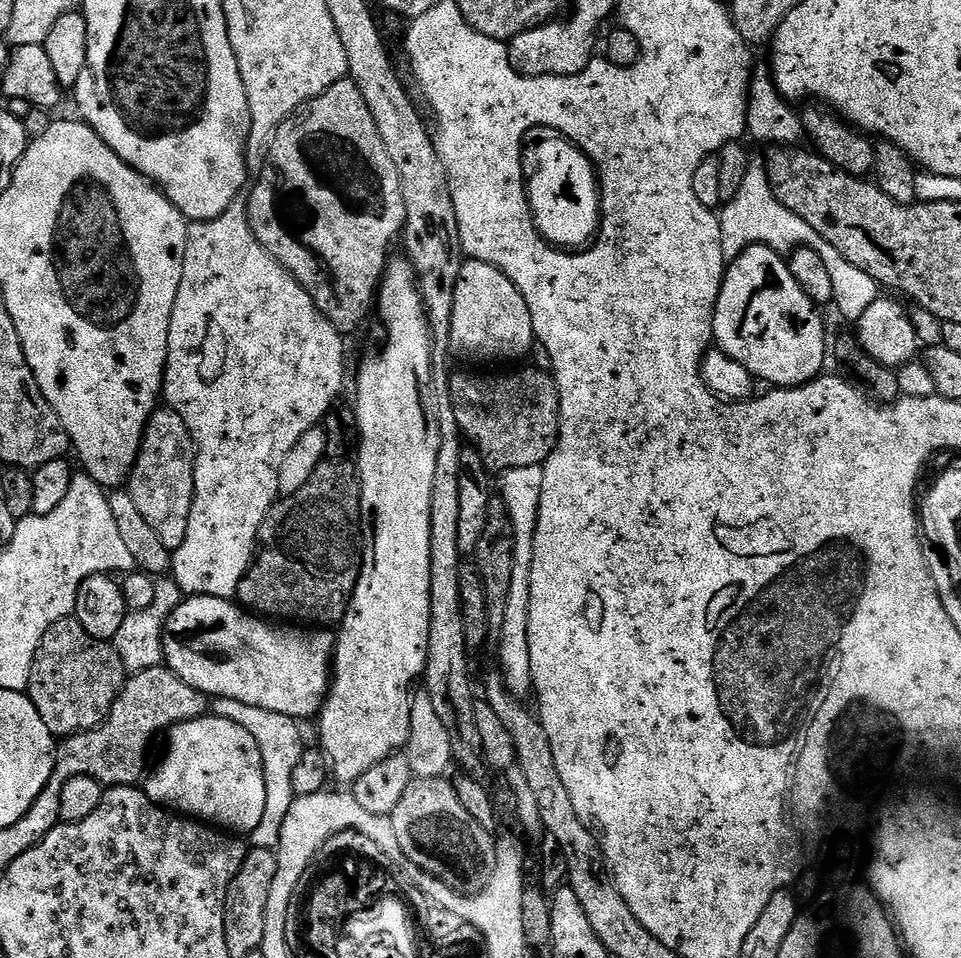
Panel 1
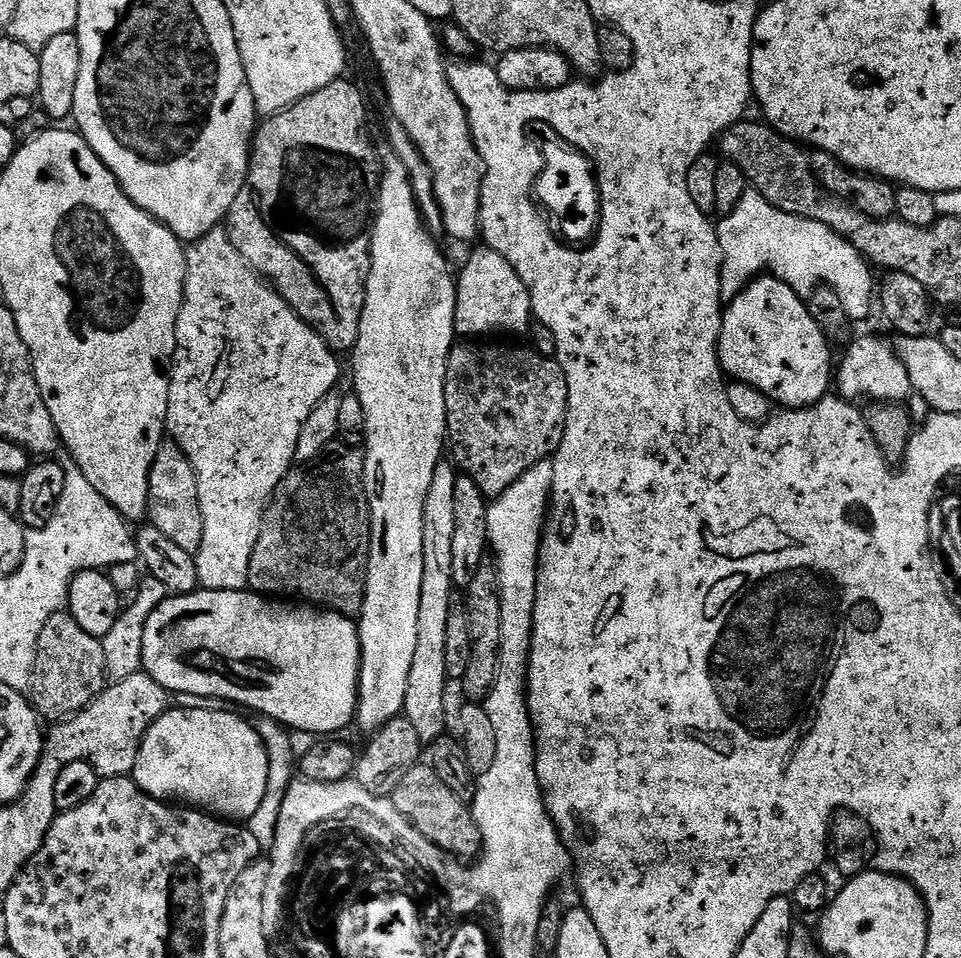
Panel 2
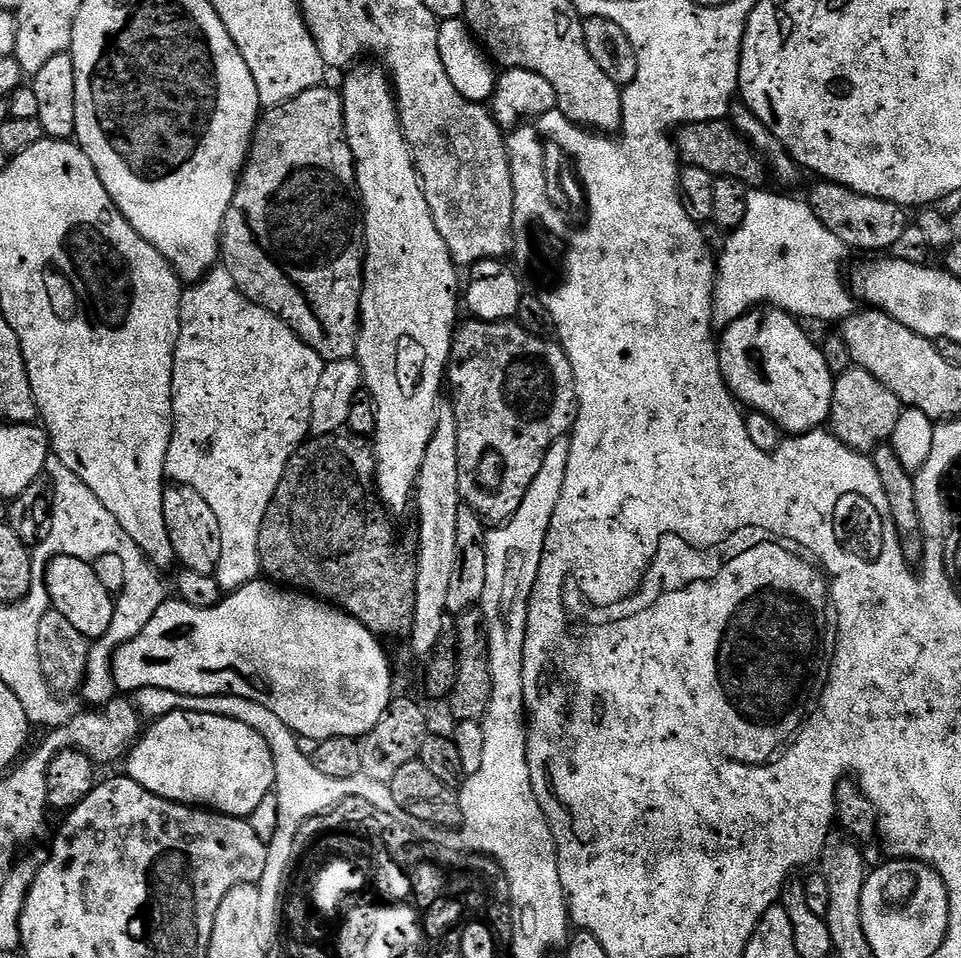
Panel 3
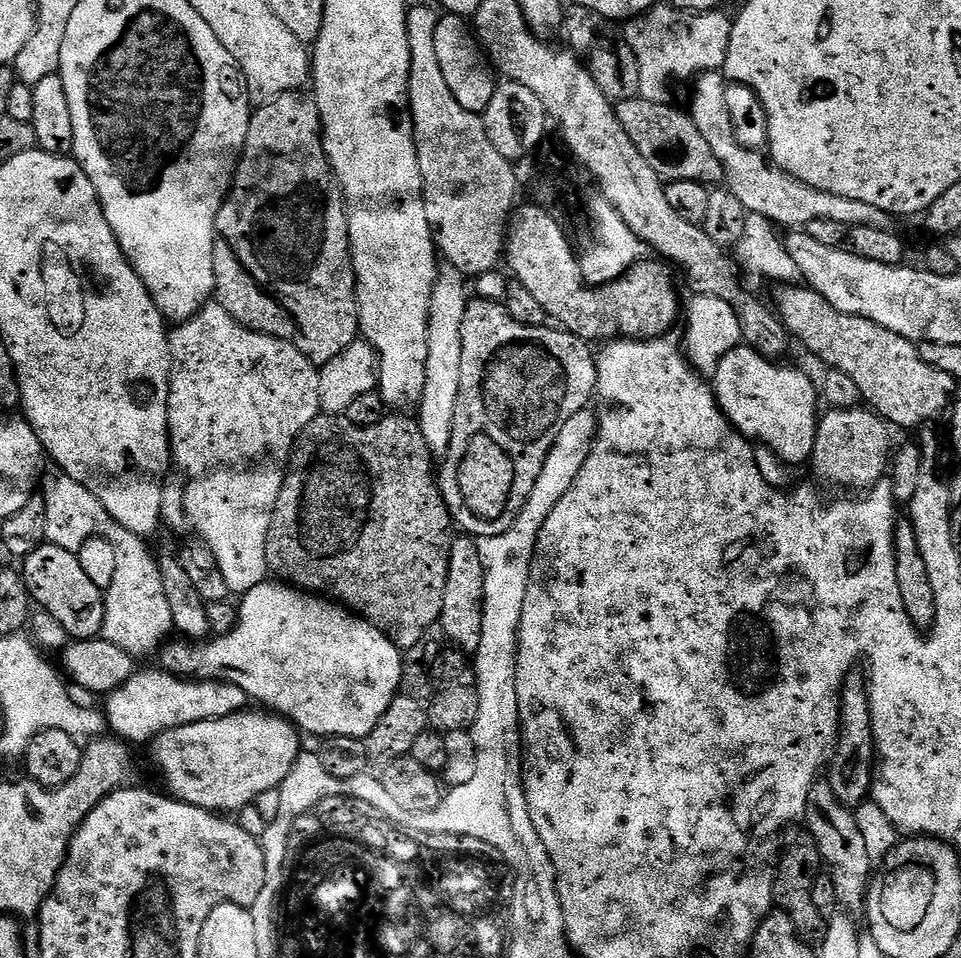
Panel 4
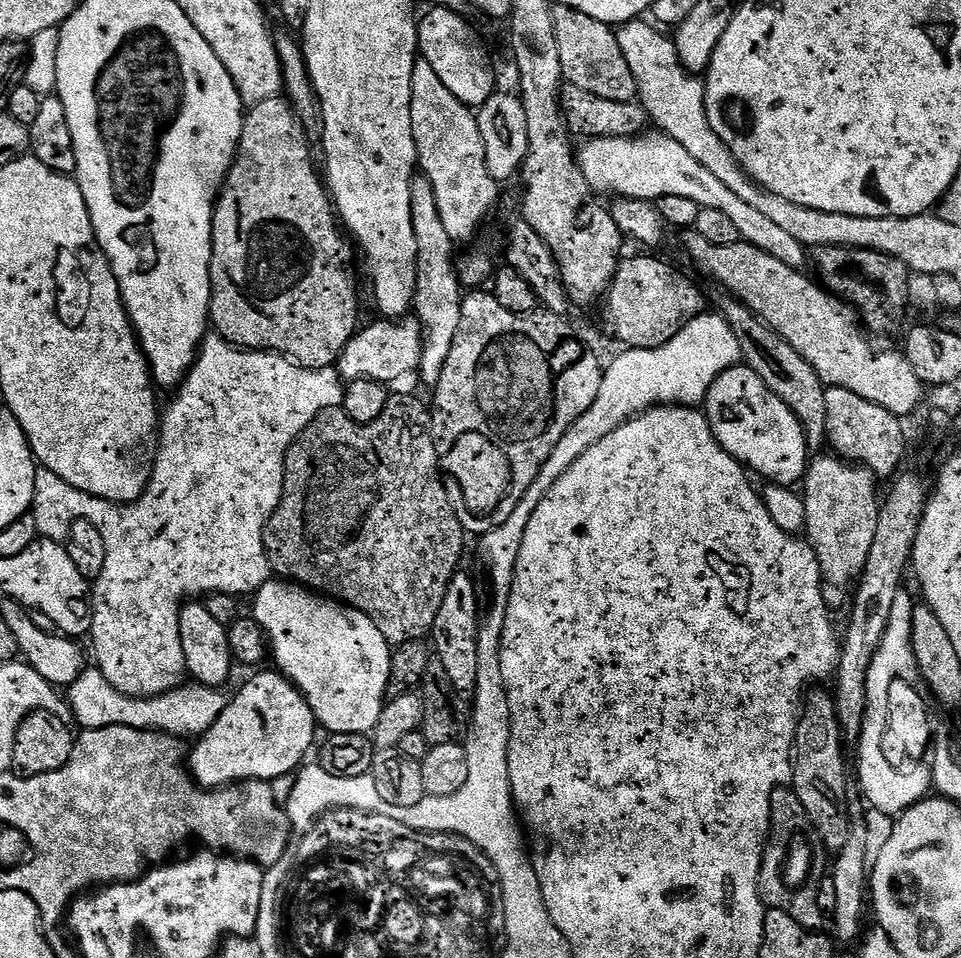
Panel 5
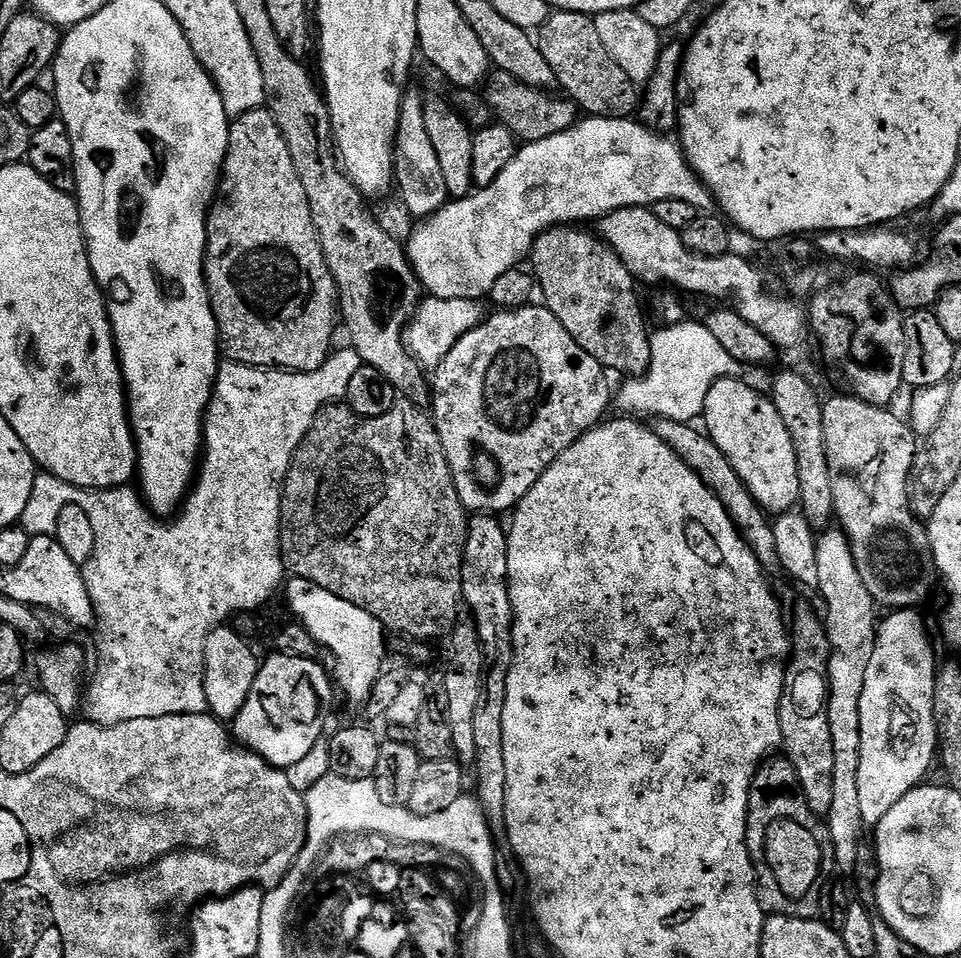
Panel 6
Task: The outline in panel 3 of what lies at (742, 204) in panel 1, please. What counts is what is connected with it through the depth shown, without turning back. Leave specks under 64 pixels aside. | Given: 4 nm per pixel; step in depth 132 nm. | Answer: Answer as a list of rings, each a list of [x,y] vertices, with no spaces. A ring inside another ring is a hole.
[[[765,190],[749,191],[746,202],[746,218],[742,226],[735,228],[728,240],[718,252],[716,265],[716,289],[712,295],[712,322],[717,329],[729,328],[738,318],[742,318],[753,308],[771,306],[781,308],[801,321],[836,320],[842,322],[857,311],[858,300],[854,295],[846,272],[840,267],[844,259],[850,256],[850,250],[814,214],[807,199],[791,200],[788,196],[779,196],[776,192]]]

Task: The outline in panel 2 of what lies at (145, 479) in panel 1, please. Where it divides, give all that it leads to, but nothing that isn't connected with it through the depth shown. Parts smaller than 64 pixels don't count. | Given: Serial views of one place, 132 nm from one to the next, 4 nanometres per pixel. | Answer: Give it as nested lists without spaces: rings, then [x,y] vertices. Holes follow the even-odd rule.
[[[174,442],[161,444],[154,466],[150,466],[146,520],[182,549],[194,554],[200,548],[204,523],[198,502],[198,482],[184,451]]]

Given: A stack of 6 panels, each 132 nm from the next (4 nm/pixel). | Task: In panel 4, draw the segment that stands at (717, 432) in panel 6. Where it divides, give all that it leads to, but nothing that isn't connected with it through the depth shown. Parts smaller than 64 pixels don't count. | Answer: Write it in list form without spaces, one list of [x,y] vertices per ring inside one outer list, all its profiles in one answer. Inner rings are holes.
[[[737,346],[734,350],[730,350],[718,362],[714,373],[716,400],[724,412],[724,417],[740,435],[778,454],[778,458],[782,458],[789,466],[807,465],[816,441],[818,388],[815,383],[812,385],[811,378],[802,369],[791,368],[788,364],[780,363],[784,362],[777,362],[747,346]]]

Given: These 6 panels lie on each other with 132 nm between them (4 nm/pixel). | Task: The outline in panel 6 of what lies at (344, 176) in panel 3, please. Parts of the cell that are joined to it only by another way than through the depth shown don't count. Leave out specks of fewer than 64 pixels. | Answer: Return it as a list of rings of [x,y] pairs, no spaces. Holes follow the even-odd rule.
[[[267,107],[255,108],[235,117],[228,129],[228,153],[224,159],[218,195],[212,201],[208,214],[208,248],[204,252],[204,281],[208,283],[208,297],[214,310],[216,329],[220,332],[220,347],[227,359],[255,368],[279,368],[290,372],[313,372],[328,361],[334,348],[332,335],[335,334],[336,328],[338,332],[336,283],[330,274],[330,266],[326,266],[326,254],[322,254],[322,246],[314,230],[310,202],[306,202],[306,189],[302,187],[302,178],[298,178],[298,170],[294,168],[294,158],[290,158],[290,146],[286,146],[286,138],[282,130],[278,130],[278,122]]]

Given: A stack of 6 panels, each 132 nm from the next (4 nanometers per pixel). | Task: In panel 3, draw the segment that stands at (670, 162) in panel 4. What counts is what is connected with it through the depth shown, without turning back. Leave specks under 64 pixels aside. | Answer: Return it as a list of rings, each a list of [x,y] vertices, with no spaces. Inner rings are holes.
[[[727,119],[703,120],[697,124],[686,124],[675,133],[677,153],[685,165],[706,170],[717,178],[729,176],[748,185],[749,189],[761,187],[766,176],[766,164],[757,152]]]

